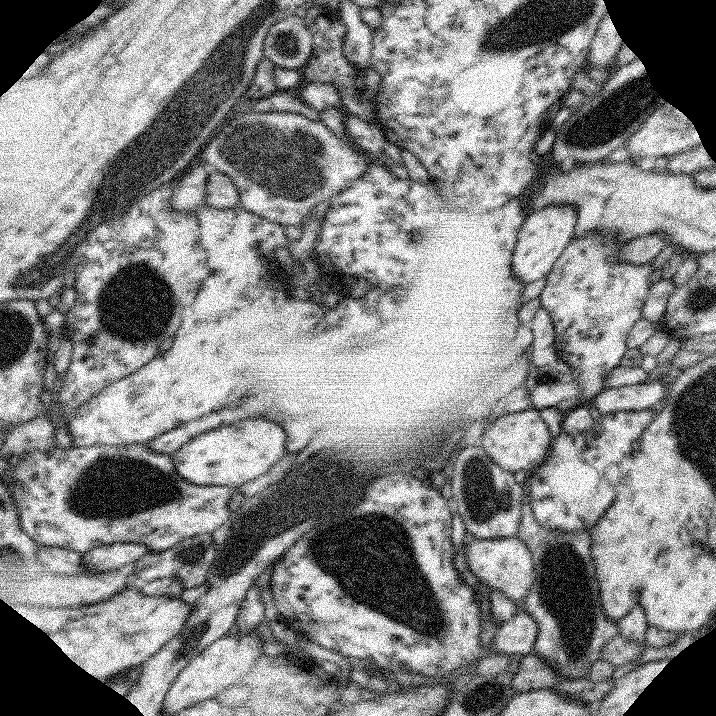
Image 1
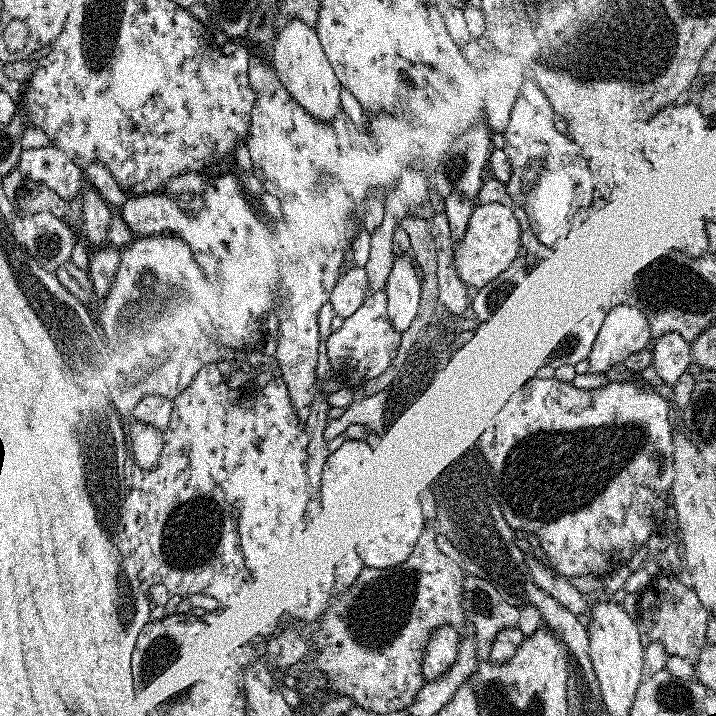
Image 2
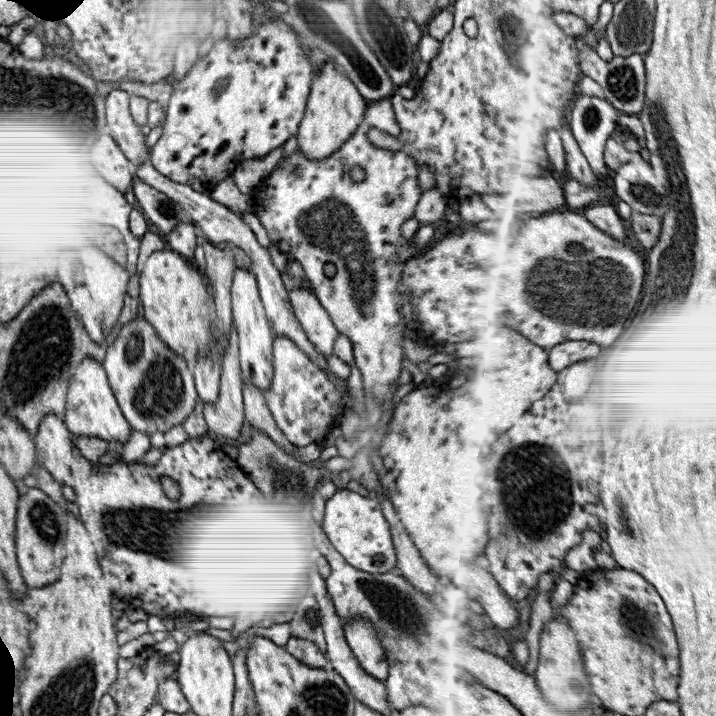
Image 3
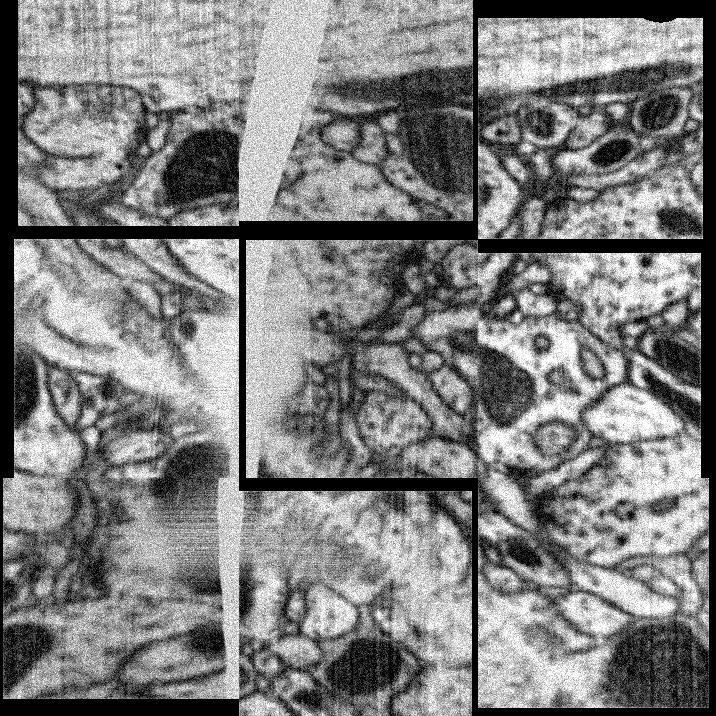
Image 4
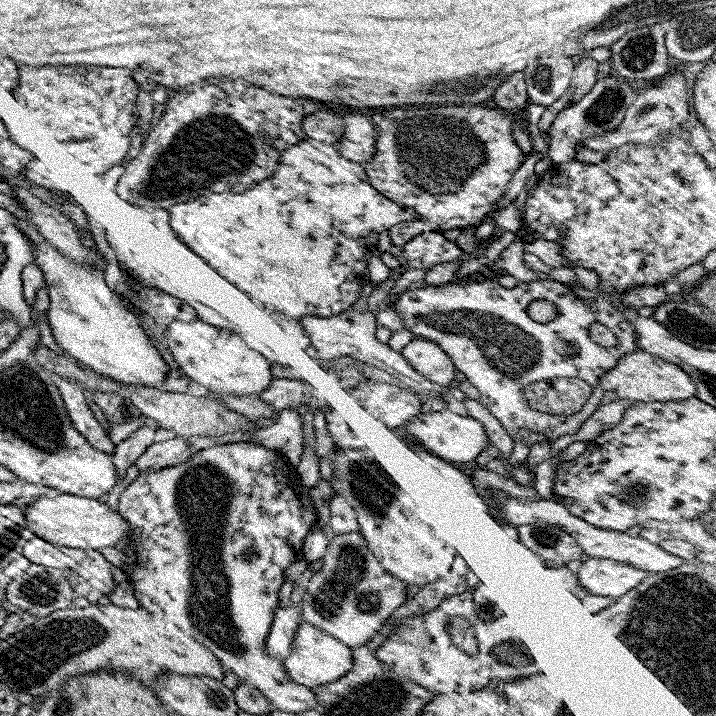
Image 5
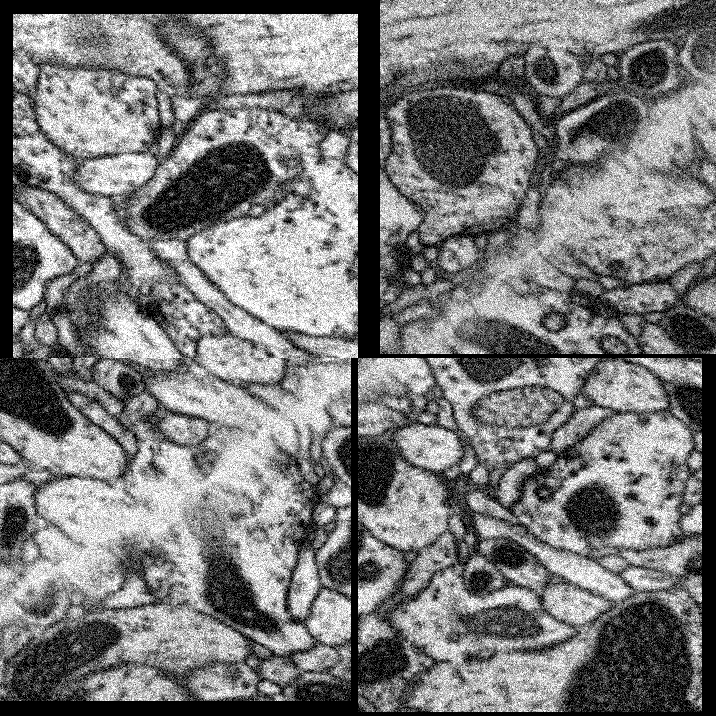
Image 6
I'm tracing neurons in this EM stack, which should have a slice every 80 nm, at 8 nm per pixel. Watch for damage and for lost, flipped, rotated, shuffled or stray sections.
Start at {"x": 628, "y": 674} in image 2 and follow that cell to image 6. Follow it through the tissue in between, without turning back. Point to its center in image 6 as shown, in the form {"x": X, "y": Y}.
{"x": 85, "y": 508}

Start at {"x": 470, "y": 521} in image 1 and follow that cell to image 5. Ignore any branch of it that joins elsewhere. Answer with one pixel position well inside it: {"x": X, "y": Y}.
{"x": 350, "y": 597}

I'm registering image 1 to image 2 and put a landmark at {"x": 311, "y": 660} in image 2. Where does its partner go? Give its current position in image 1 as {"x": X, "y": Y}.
{"x": 44, "y": 463}

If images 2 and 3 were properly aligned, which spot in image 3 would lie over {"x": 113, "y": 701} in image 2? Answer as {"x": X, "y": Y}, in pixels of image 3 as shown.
{"x": 698, "y": 635}

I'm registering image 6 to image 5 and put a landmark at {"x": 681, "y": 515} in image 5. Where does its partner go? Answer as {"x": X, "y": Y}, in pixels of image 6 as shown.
{"x": 637, "y": 538}

